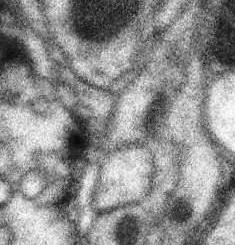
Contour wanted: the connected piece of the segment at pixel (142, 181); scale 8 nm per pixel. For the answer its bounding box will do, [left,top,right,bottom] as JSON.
[93,145,153,213]

